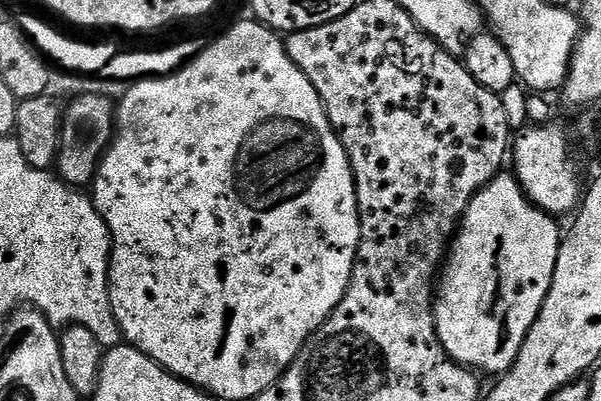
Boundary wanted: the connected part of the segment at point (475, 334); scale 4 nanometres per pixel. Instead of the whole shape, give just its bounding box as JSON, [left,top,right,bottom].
[434,174,561,374]

